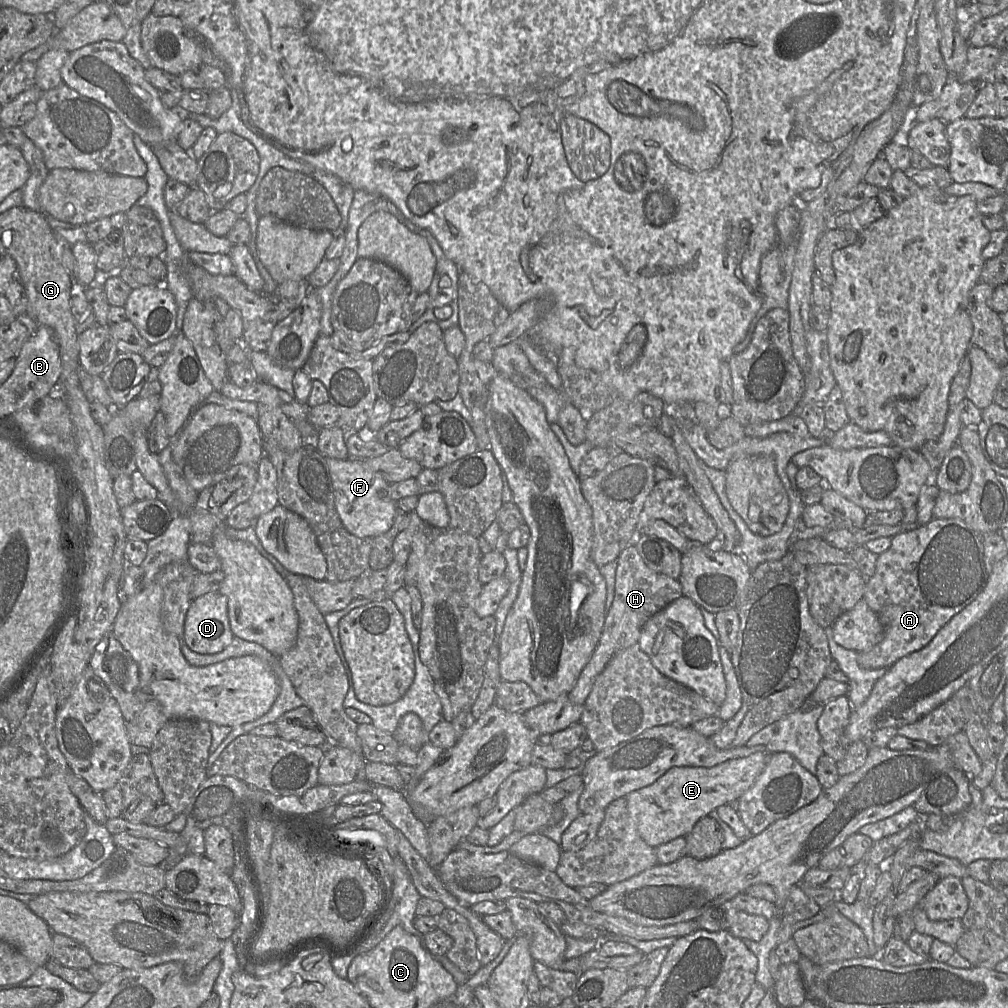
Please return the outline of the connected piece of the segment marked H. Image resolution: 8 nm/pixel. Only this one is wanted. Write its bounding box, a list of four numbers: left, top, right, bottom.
[568,540,683,704]

